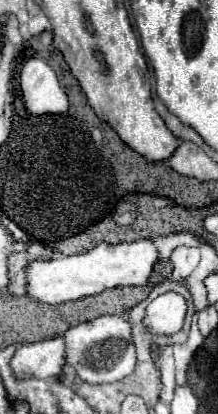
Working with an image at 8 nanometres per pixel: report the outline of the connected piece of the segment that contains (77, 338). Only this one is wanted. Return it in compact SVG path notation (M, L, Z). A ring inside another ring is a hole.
M102 315L94 321L86 321L76 327L70 327L64 333L64 341L66 341L66 363L70 363L76 369L78 377L86 383L114 383L114 381L120 381L130 375L135 369L136 349L132 342L134 341L132 323L124 315Z

